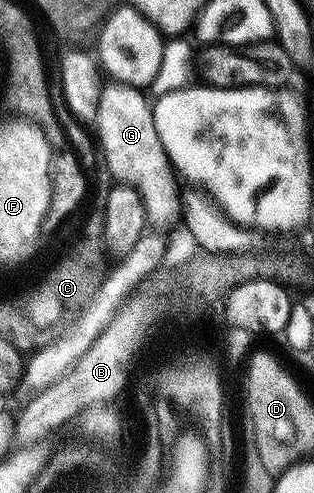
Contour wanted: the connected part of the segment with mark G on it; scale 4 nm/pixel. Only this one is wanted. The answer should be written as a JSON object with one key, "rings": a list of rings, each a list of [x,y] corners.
{"rings":[[[122,83],[105,85],[94,128],[97,128],[96,142],[106,153],[106,166],[115,178],[114,182],[134,187],[142,198],[146,210],[147,223],[155,231],[170,232],[183,221],[182,195],[178,182],[179,175],[160,144],[159,132],[156,131],[154,111],[139,87],[125,86]]]}

